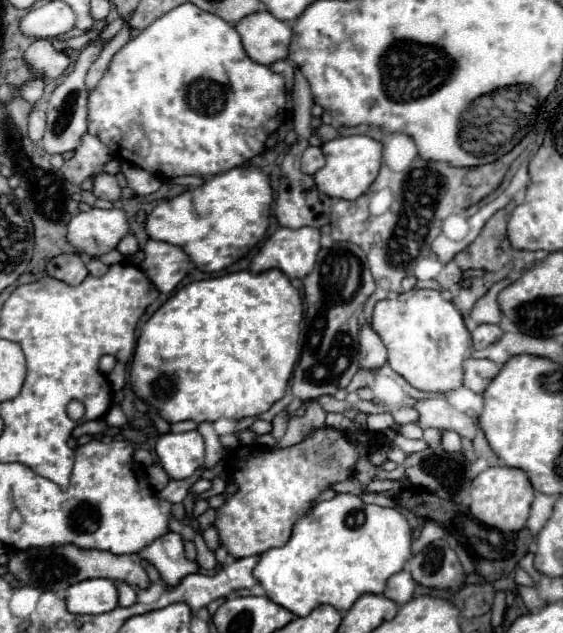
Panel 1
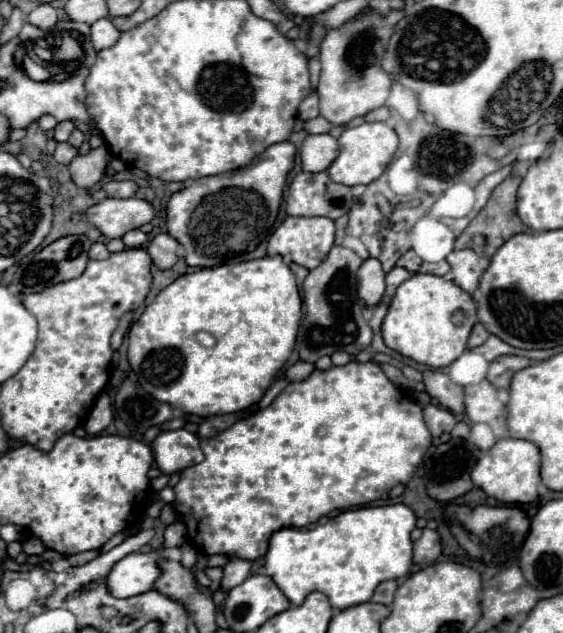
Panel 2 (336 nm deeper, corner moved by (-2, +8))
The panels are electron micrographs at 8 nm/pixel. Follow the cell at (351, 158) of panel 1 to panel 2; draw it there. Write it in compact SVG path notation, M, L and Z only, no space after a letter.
M361 123L357 127L349 127L341 133L339 137L339 157L331 163L331 167L327 169L329 177L333 177L333 181L343 183L343 185L367 185L371 181L375 181L385 167L389 165L389 161L393 159L395 151L397 151L397 133L389 123Z

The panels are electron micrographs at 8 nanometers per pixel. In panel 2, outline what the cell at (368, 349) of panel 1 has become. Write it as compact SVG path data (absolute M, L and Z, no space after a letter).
M369 257L363 261L361 269L357 271L357 291L365 307L377 307L383 291L385 291L385 273L381 269L381 261Z

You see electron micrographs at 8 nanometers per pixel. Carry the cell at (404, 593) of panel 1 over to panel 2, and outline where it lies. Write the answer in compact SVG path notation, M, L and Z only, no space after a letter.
M383 581L383 583L381 583L381 585L375 589L375 593L373 593L371 601L373 601L373 603L391 605L391 603L393 603L395 589L397 589L397 581Z

